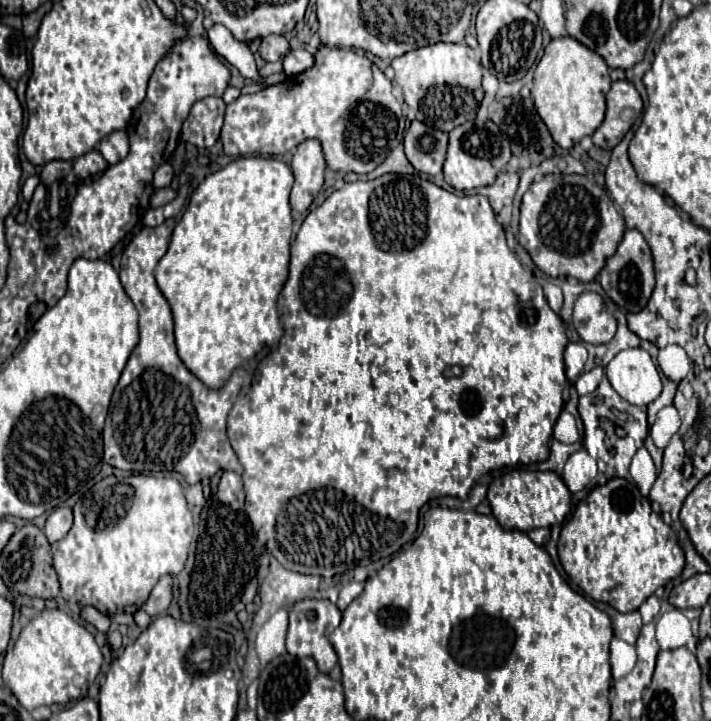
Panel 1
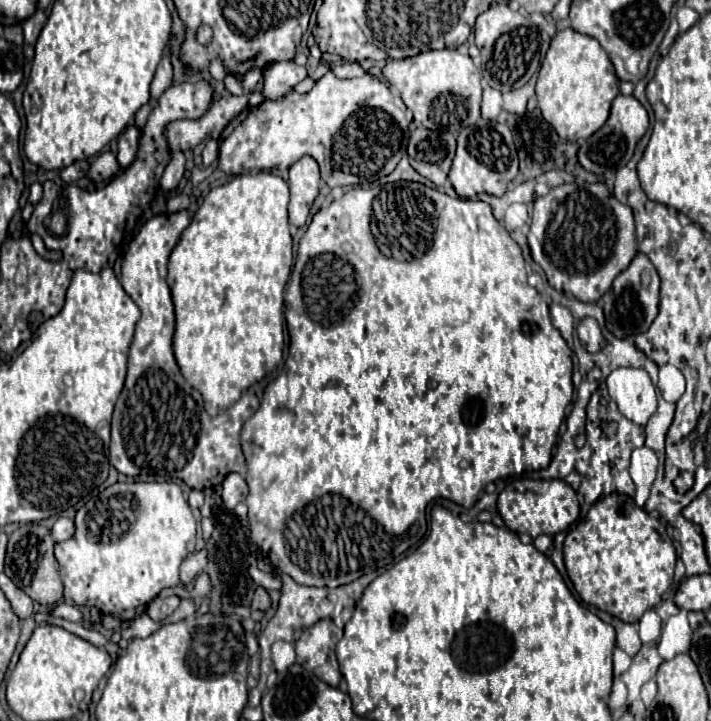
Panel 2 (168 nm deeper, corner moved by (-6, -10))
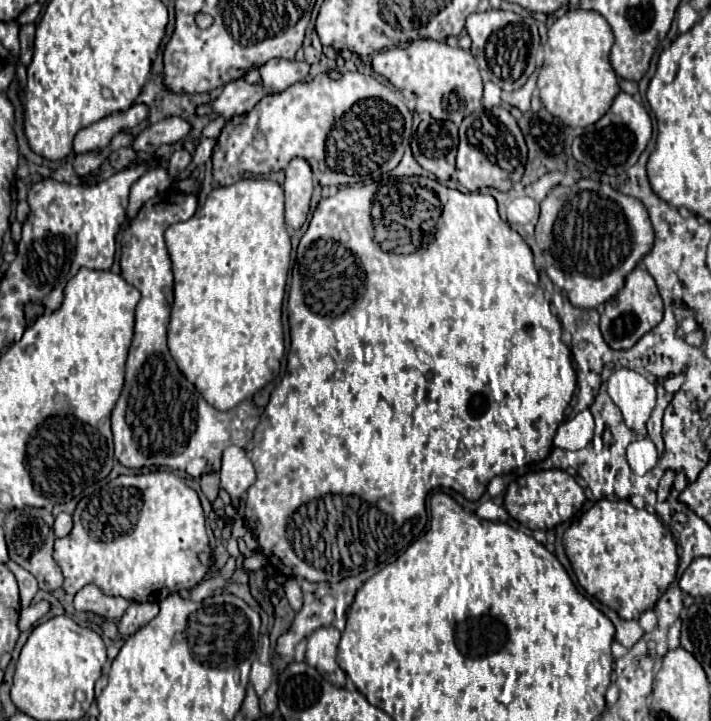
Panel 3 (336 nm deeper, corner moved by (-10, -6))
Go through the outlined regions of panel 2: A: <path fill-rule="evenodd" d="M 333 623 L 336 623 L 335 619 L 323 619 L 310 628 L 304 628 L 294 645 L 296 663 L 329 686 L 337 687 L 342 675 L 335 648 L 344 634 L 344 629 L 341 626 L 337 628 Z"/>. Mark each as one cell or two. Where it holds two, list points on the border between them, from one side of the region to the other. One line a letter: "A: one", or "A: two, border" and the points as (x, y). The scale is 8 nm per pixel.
A: one

